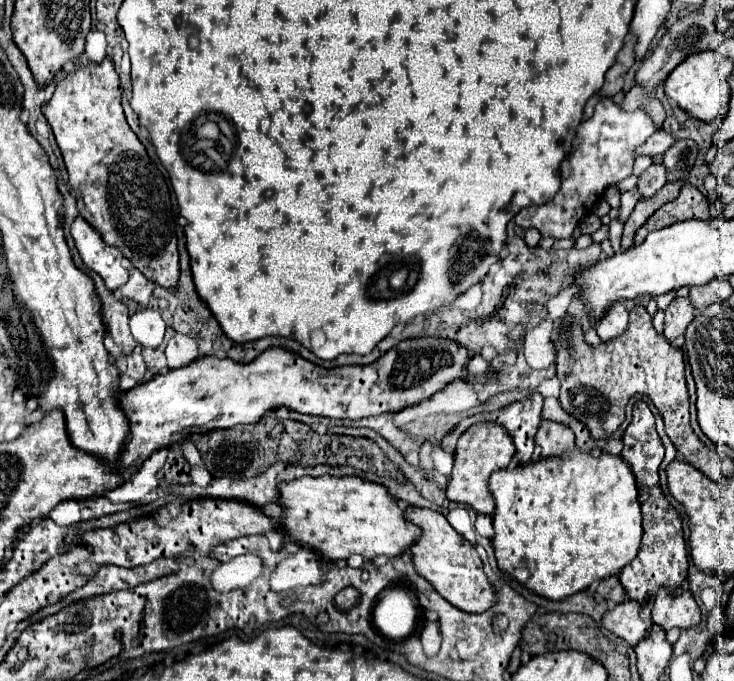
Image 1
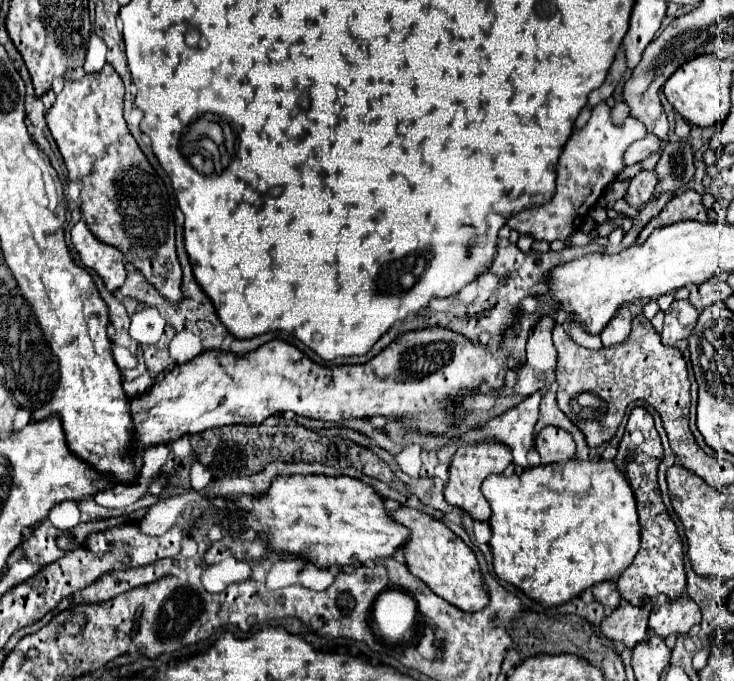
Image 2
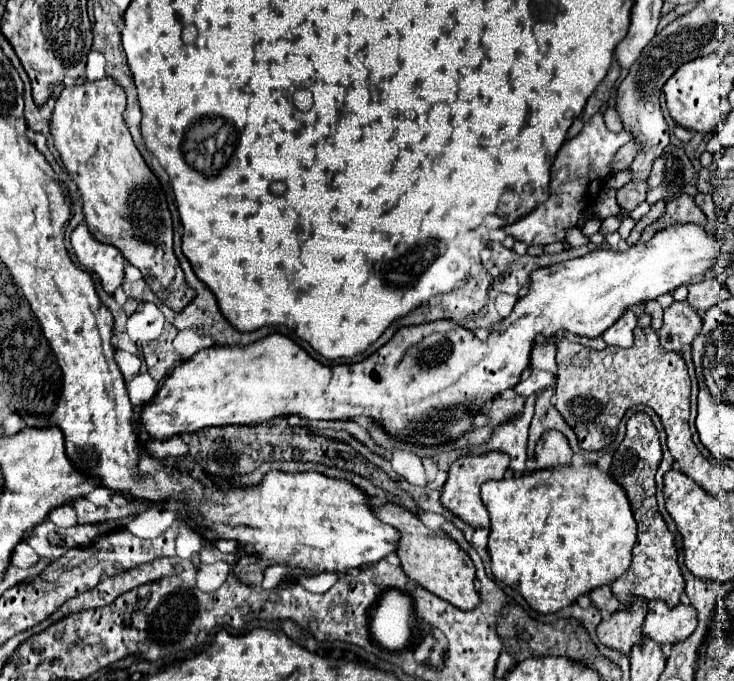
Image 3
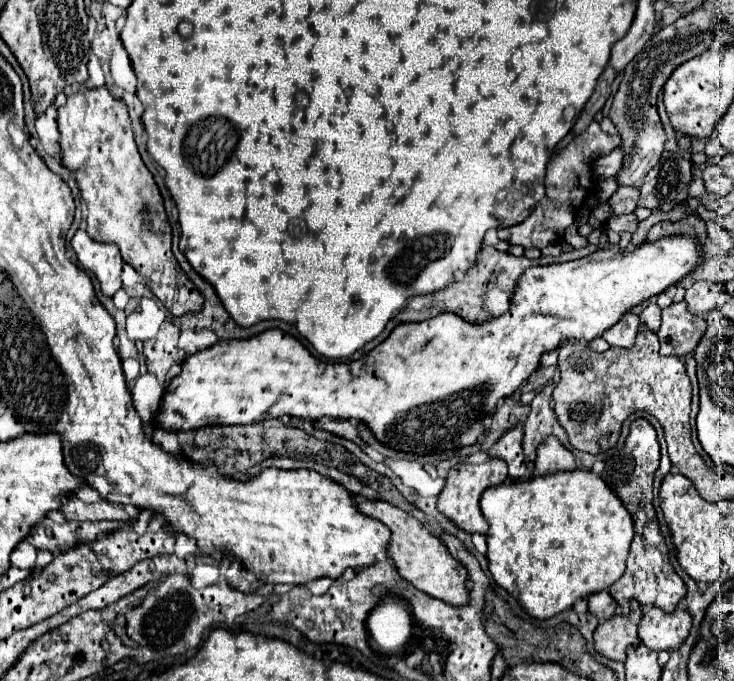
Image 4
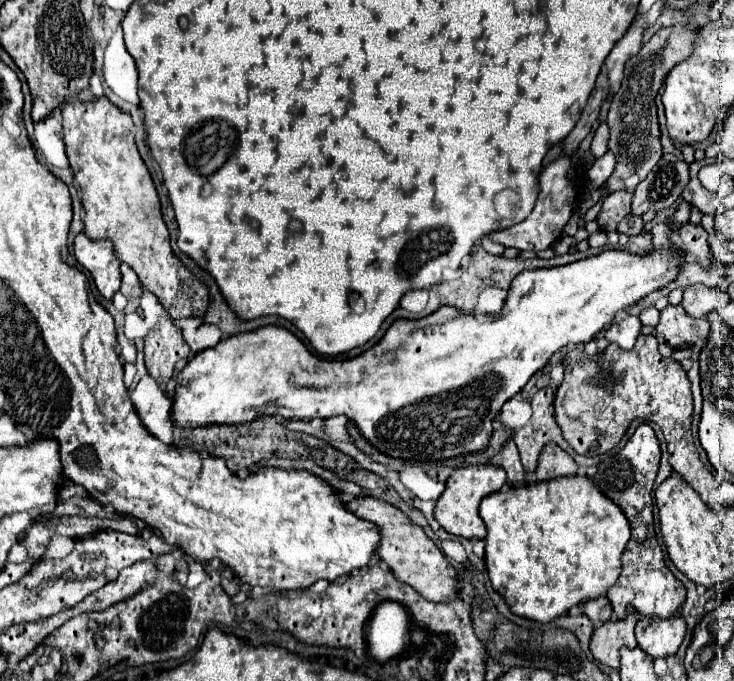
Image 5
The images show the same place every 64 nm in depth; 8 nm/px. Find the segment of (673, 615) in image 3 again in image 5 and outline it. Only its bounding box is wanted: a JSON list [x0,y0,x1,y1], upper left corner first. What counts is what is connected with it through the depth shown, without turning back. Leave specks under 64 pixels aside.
[636,614,688,658]

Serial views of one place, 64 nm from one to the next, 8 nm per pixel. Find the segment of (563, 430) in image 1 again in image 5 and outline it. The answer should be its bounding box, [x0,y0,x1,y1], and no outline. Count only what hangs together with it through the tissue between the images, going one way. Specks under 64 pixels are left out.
[536,442,578,480]

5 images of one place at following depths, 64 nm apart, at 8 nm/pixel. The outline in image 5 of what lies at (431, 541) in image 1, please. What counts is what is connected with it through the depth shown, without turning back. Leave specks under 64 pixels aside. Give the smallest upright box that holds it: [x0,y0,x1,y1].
[346,498,458,602]

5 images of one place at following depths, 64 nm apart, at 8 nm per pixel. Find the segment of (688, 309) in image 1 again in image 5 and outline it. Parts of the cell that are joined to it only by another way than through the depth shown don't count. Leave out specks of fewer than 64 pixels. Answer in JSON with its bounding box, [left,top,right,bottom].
[656,306,710,362]

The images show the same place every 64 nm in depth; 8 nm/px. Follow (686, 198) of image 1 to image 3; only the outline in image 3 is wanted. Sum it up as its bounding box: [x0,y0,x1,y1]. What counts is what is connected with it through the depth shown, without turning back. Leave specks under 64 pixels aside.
[640,194,706,242]

